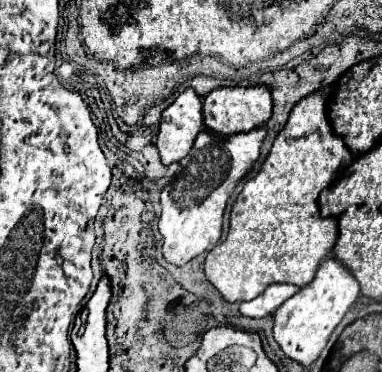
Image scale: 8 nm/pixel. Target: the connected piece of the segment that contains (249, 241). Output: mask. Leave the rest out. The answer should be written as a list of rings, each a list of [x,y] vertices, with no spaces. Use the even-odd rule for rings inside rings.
[[[332,87],[318,89],[294,105],[260,173],[244,185],[234,203],[226,241],[206,257],[206,279],[230,303],[250,301],[272,283],[306,287],[314,279],[320,261],[336,245],[338,221],[320,215],[318,195],[336,179],[342,167],[352,163],[354,155],[332,129],[328,119],[330,95]]]

